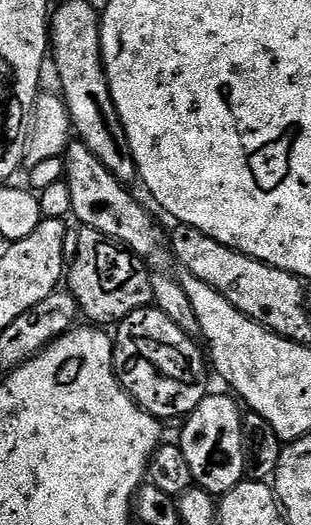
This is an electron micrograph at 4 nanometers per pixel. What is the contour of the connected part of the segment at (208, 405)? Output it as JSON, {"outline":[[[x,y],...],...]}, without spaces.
{"outline":[[[211,392],[188,414],[184,421],[186,426],[182,429],[182,441],[180,440],[184,459],[188,459],[188,467],[194,476],[194,485],[215,495],[232,491],[232,487],[239,485],[248,473],[248,437],[242,427],[244,409],[229,392],[226,393]]]}

